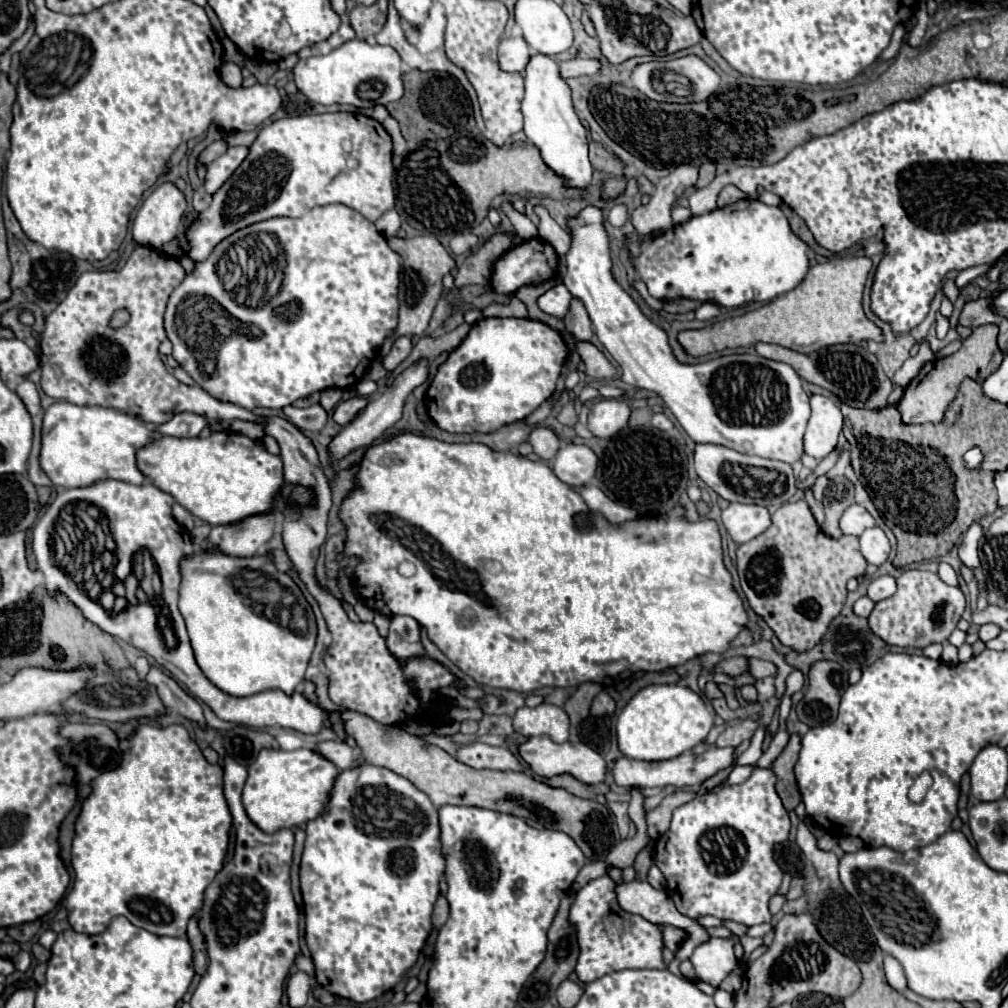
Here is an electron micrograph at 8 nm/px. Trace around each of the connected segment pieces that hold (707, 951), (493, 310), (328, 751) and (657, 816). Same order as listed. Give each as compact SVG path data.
M738 935L728 939L710 937L694 953L690 955L690 963L694 965L696 977L704 983L718 987L726 975L730 975L738 967L738 959L734 955L734 945L740 943Z
M510 295L508 303L488 305L482 311L482 315L484 317L528 317L528 311L526 311L526 305L516 295Z
M322 741L314 745L314 751L332 761L340 771L362 763L362 757L358 753L354 755L354 751L344 741Z
M674 793L670 797L666 797L656 809L646 811L646 827L648 827L648 835L652 839L658 839L668 827L670 827L670 819L676 807L688 803L690 799L694 799L694 793Z

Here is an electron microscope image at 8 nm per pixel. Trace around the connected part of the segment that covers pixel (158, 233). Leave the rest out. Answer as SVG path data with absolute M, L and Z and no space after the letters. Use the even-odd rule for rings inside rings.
M166 181L158 185L142 203L132 223L134 241L148 247L160 247L178 235L186 199L180 189Z

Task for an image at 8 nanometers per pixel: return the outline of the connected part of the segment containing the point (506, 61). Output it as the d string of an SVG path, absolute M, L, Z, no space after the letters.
M518 37L518 39L502 39L498 45L498 63L500 69L506 73L522 73L528 59L530 59L530 47L528 43Z

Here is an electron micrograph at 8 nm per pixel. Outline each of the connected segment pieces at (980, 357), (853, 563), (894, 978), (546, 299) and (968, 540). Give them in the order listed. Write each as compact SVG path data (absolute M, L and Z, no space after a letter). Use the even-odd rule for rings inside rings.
M982 325L974 329L974 333L968 339L962 341L962 347L954 355L926 363L920 369L920 375L910 381L902 401L896 405L902 415L902 421L904 423L940 423L944 419L948 405L954 401L962 379L966 377L984 379L986 375L998 369L998 365L992 365L996 363L992 357L1000 351L996 345L996 337L998 337L996 325Z
M804 499L782 505L772 515L772 525L758 537L748 543L738 545L736 549L736 569L740 577L740 587L754 609L766 625L774 631L778 641L796 653L810 651L826 633L830 621L838 617L844 601L846 601L846 583L852 577L862 577L866 571L866 559L858 549L858 537L842 535L840 539L832 539L820 531L816 525L810 507Z
M886 955L886 957L884 957L884 971L886 971L888 985L890 985L892 989L896 989L896 991L902 993L902 991L906 989L906 985L904 985L904 973L902 973L900 963L898 963L894 957Z
M558 283L554 285L552 289L544 291L540 297L538 297L538 307L544 311L544 313L550 313L550 315L556 315L556 317L564 317L566 311L568 311L568 305L570 305L570 291L566 289L564 283Z
M974 523L966 535L962 537L960 543L960 561L968 567L968 569L978 569L980 567L980 559L978 559L978 539L982 537L982 529L978 523Z

